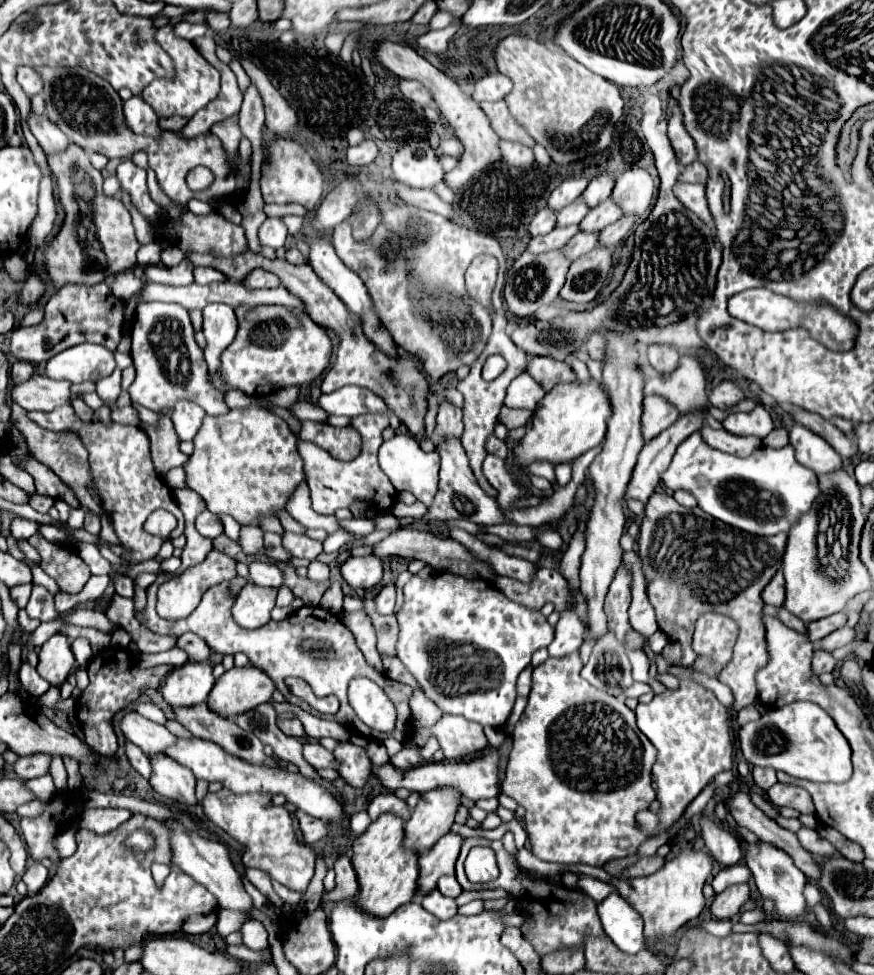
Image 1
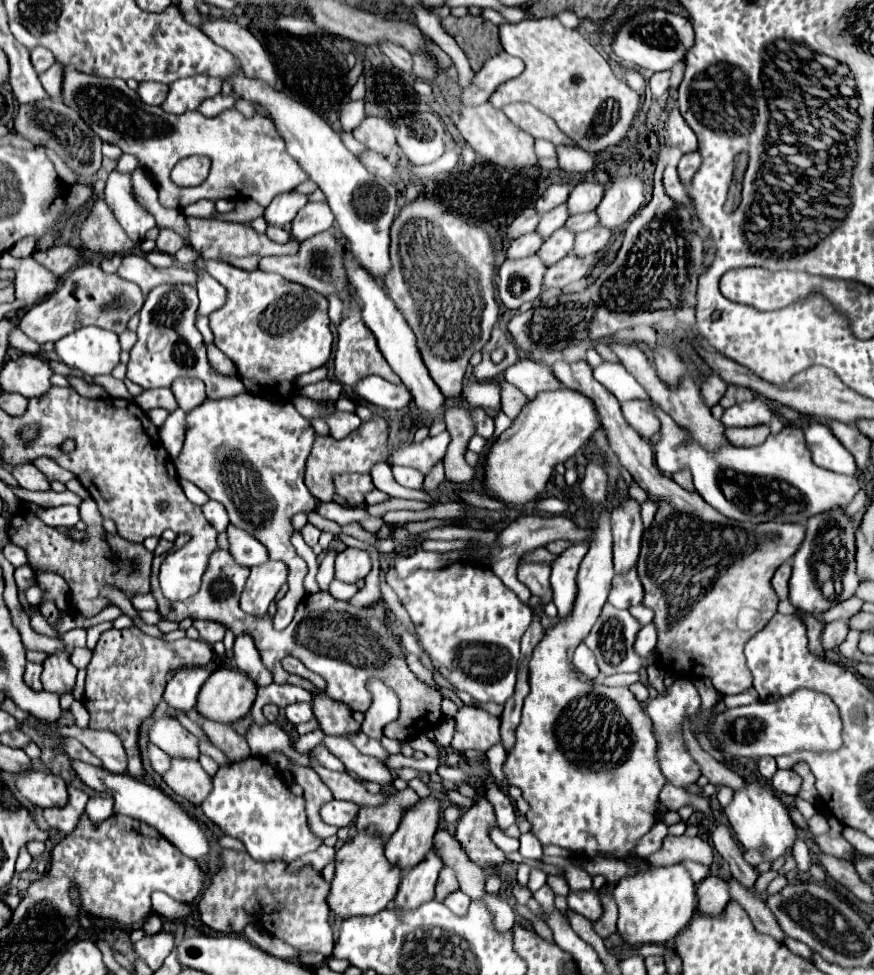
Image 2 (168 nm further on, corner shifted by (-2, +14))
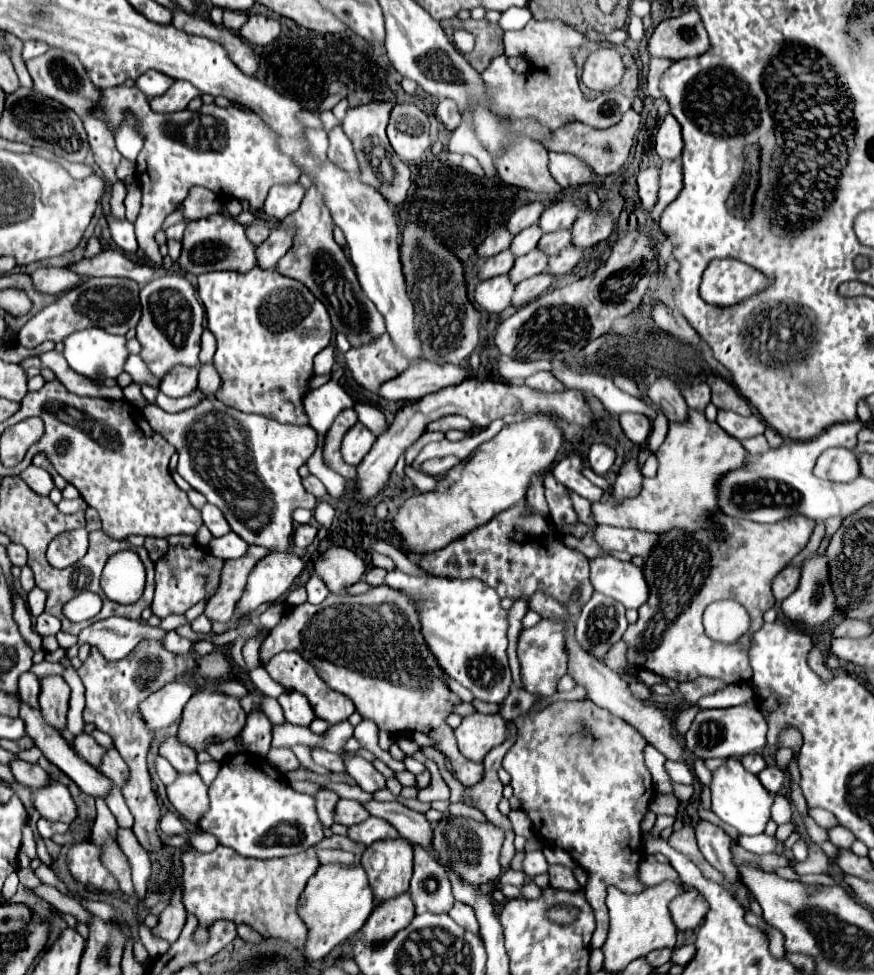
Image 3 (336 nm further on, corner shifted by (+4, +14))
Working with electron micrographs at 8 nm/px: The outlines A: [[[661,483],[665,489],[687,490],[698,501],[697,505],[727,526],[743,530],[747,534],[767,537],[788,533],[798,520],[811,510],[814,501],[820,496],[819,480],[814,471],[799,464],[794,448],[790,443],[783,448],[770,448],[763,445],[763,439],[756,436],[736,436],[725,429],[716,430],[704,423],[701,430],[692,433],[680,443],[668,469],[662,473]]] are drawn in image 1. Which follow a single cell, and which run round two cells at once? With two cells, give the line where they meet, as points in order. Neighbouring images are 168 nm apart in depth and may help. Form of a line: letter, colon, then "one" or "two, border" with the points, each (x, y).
A: two, border (699, 430), (701, 437), (712, 447), (742, 457), (762, 446)

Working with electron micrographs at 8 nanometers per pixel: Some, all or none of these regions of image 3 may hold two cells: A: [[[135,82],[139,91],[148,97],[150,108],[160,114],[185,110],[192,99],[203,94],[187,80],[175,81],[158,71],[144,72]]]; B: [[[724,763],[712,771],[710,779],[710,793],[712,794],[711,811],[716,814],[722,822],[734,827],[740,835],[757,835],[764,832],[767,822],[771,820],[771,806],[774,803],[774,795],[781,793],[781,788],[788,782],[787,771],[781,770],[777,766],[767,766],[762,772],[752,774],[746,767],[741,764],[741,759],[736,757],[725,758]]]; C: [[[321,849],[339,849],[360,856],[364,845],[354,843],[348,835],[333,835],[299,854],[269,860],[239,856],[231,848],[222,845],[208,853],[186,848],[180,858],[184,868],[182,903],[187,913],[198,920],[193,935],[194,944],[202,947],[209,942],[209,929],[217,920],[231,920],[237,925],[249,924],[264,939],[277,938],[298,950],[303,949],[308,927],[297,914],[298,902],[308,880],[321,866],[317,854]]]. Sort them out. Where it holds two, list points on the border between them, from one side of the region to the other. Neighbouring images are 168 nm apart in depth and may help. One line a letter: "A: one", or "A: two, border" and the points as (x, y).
A: two, border (175, 81), (160, 95), (148, 98)
B: two, border (757, 775), (758, 781), (773, 795)
C: one

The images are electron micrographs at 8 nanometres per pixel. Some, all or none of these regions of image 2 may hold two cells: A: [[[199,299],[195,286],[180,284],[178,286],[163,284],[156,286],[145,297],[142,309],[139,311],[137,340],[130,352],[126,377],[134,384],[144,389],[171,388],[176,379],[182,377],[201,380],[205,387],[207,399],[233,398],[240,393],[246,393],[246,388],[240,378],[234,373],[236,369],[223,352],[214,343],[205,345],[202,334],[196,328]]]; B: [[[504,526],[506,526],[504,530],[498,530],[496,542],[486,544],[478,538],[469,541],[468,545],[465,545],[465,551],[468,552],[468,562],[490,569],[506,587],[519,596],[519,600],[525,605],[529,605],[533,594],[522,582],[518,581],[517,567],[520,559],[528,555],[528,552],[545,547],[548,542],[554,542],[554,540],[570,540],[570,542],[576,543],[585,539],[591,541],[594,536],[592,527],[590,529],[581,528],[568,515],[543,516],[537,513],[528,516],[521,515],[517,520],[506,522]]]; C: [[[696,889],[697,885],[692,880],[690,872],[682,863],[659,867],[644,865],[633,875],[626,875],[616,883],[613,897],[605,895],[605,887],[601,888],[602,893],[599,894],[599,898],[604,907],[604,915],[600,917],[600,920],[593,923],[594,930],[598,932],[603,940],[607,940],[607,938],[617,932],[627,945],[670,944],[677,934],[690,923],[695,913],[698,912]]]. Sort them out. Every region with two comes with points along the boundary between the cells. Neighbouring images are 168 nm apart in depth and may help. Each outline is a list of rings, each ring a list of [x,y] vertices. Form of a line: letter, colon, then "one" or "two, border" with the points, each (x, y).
A: two, border (207, 345), (206, 355), (209, 363), (224, 375), (234, 374)
B: one
C: two, border (613, 897), (614, 903), (618, 908), (617, 931)

